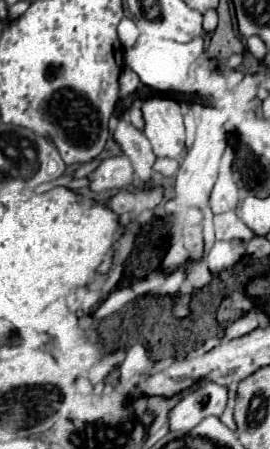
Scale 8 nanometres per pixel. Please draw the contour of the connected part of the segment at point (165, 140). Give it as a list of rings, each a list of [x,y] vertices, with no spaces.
[[[153,97],[143,103],[145,135],[157,157],[179,157],[185,149],[185,127],[181,105],[173,99]]]

